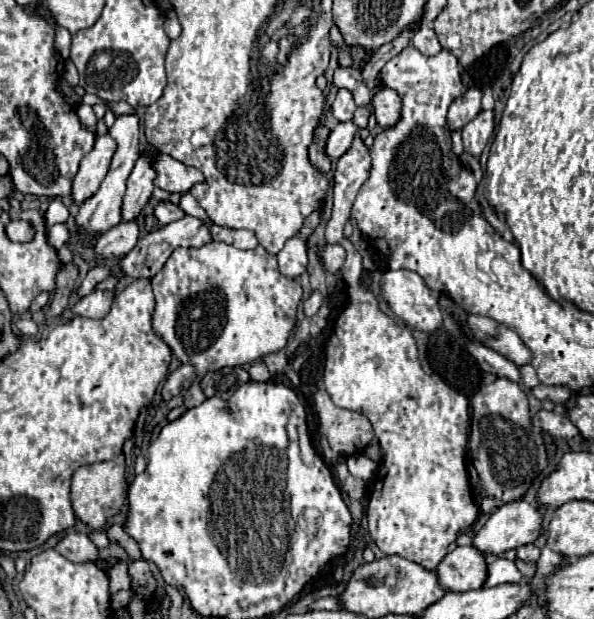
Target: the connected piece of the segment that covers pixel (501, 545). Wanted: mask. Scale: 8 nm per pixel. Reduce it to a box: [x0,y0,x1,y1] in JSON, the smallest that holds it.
[473,500,543,554]

